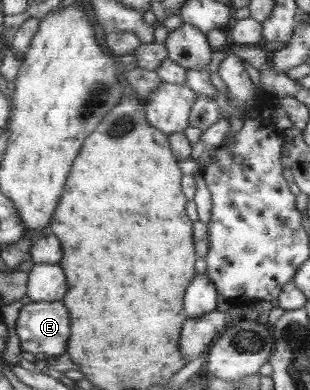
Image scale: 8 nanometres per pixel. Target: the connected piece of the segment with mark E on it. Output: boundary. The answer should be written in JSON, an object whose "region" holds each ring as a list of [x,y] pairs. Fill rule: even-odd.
{"region":[[[40,301],[25,304],[17,324],[17,333],[21,337],[23,351],[33,353],[40,359],[51,359],[57,355],[65,355],[69,349],[69,341],[73,335],[71,329],[71,311],[60,302]]]}

